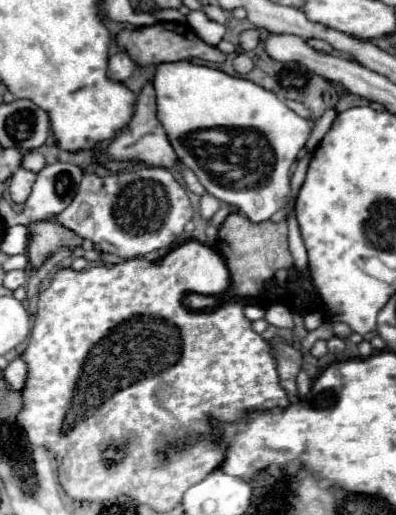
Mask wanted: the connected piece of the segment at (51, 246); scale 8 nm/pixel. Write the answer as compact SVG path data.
M45 220L29 226L29 262L31 268L39 268L57 248L61 246L81 246L81 236L69 232L65 226Z

